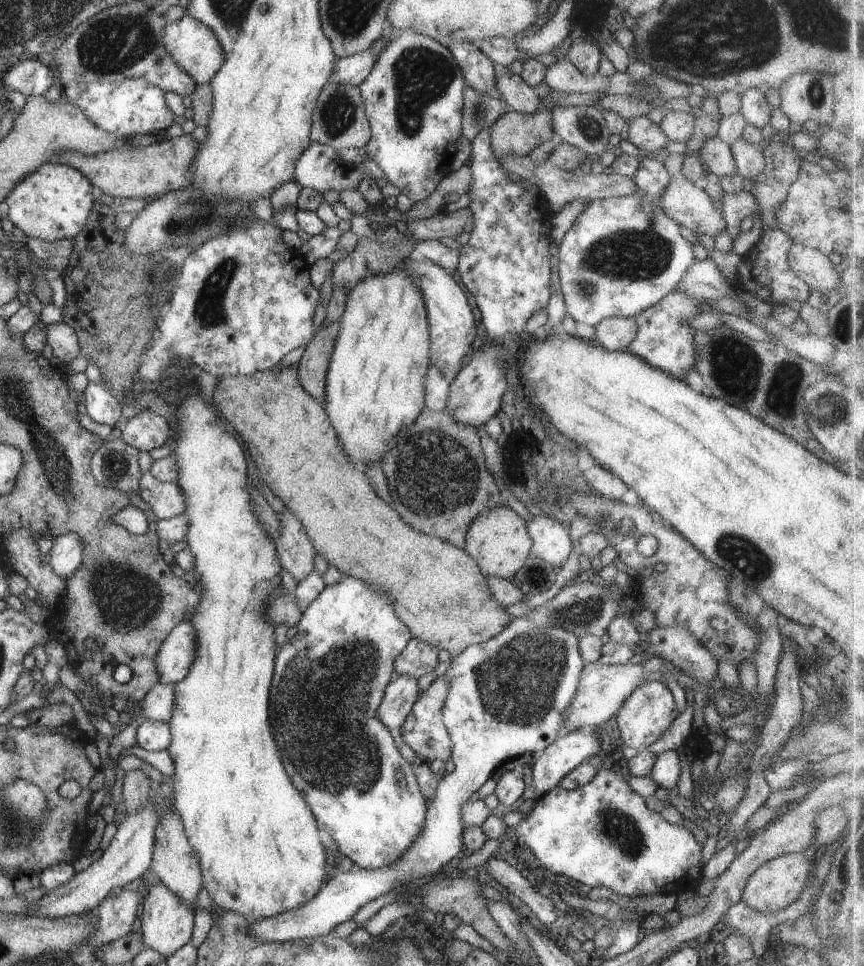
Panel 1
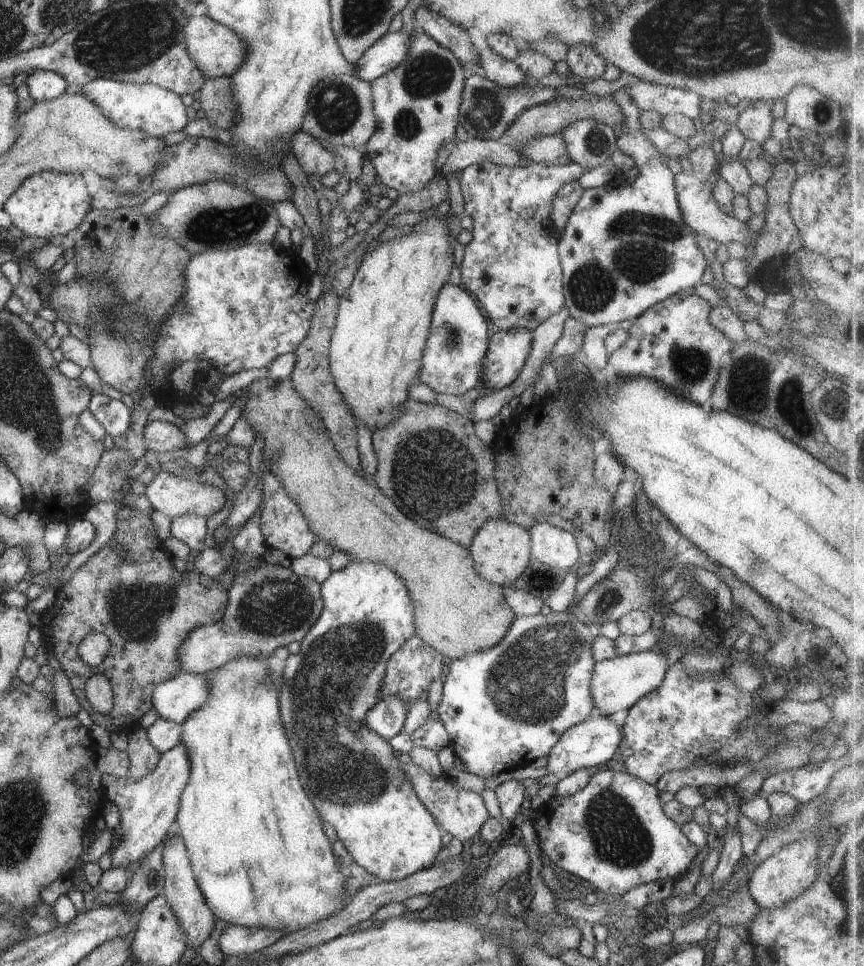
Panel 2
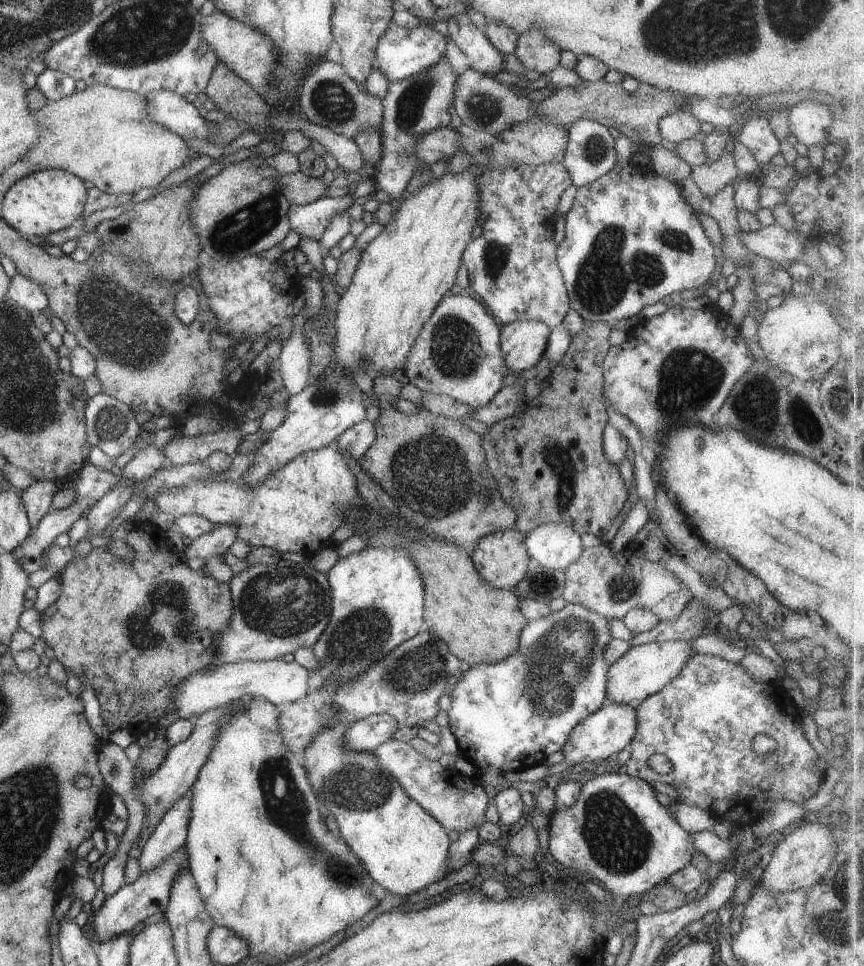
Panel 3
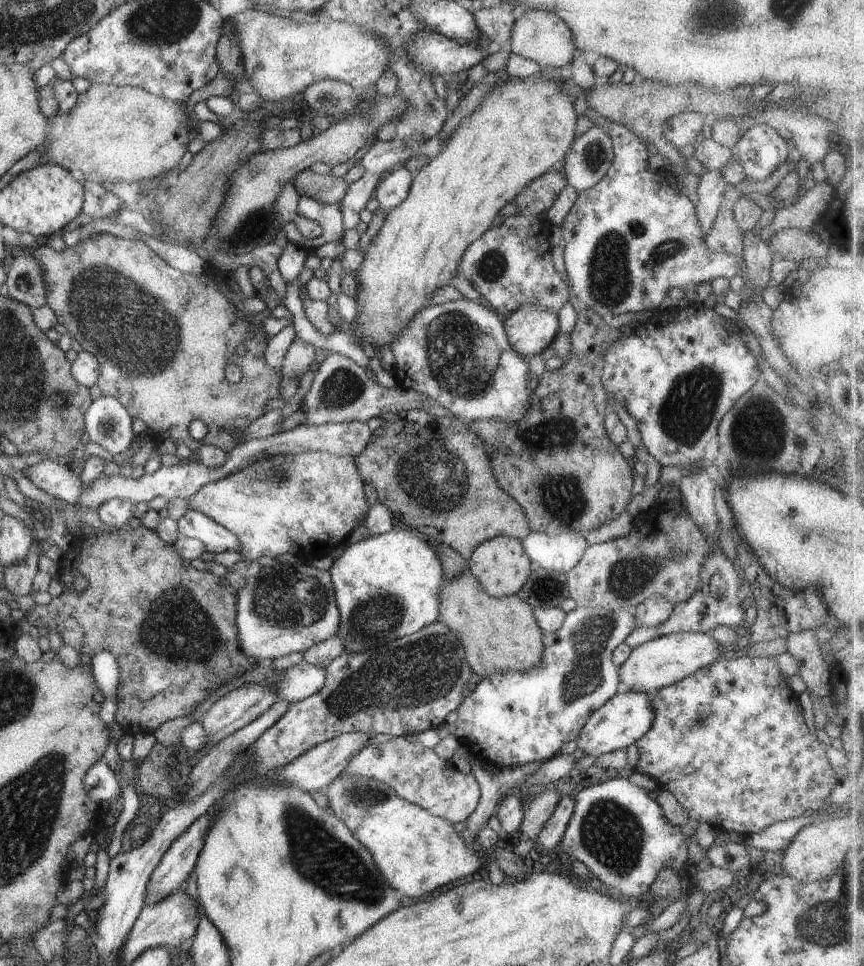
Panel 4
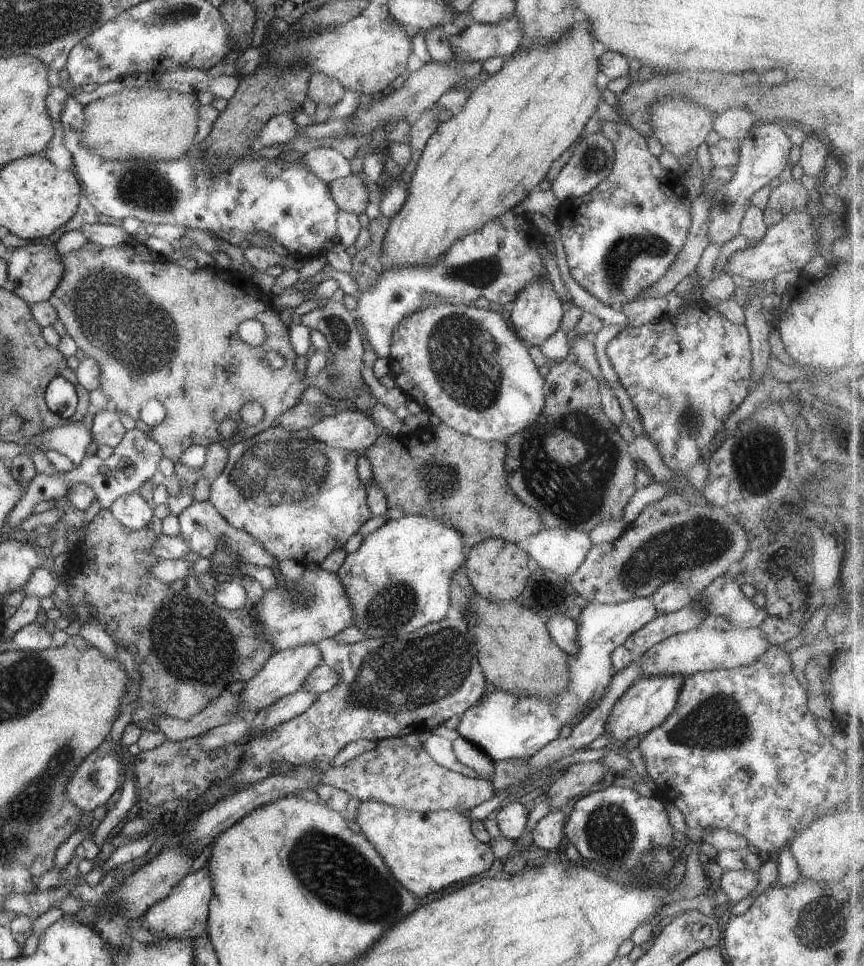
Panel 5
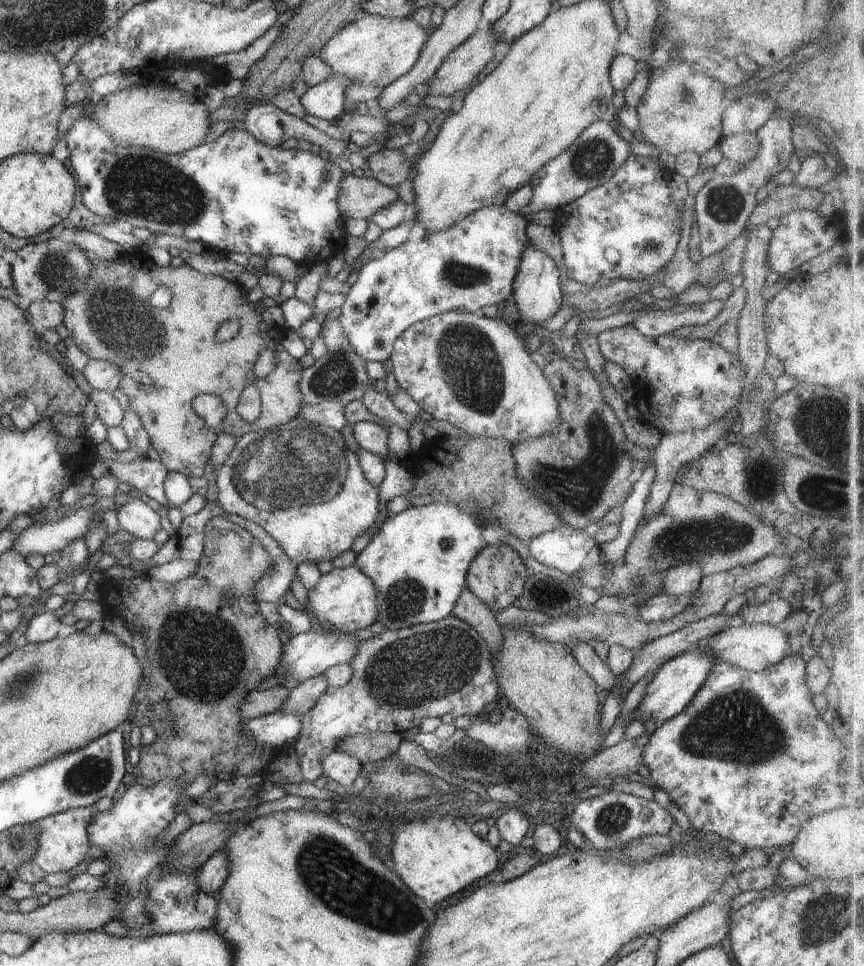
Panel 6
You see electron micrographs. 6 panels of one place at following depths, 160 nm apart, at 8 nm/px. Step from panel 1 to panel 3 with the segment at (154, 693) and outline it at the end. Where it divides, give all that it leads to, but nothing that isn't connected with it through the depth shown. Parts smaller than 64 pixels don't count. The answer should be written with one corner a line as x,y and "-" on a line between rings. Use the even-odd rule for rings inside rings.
282,658
216,664
208,666
206,670
194,672
192,676
186,678
186,682
176,690
173,704
176,706
175,714
178,714
180,719
194,721
208,710
248,697
266,700
276,706
286,702
294,703
299,699
304,699
314,683
315,680
306,668
295,661
288,664

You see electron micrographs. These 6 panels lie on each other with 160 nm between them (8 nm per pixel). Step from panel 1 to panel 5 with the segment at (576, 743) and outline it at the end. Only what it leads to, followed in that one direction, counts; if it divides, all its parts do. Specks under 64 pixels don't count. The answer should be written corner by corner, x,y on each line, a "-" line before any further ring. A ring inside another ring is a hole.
682,675
638,678
635,684
626,689
625,693
614,703
608,715
603,736
608,734
610,738
617,740
616,745
619,745
632,736
642,737
654,727
660,726
674,710
685,678

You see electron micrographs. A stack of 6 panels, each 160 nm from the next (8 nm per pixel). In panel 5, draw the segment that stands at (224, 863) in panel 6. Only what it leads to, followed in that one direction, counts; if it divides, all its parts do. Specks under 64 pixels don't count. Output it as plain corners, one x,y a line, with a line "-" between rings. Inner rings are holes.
207,864
197,872
190,871
172,892
162,900
155,902
138,919
140,926
146,929
152,928
157,933
158,940
174,939
181,941
194,941
206,930
209,915
209,904
212,898
212,881
210,880

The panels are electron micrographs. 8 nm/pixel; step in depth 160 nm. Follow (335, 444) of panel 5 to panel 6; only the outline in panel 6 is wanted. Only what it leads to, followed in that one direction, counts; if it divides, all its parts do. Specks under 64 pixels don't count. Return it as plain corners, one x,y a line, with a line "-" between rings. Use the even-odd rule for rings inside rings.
359,421
353,424
353,435
360,449
388,460
388,431
373,421

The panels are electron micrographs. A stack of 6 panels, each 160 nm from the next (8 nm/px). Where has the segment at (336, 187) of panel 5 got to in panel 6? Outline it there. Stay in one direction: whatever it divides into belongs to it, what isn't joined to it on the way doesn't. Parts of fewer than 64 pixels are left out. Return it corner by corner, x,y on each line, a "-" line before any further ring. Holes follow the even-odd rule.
344,174
337,198
342,219
370,219
381,208
400,198
397,189
378,182
374,177

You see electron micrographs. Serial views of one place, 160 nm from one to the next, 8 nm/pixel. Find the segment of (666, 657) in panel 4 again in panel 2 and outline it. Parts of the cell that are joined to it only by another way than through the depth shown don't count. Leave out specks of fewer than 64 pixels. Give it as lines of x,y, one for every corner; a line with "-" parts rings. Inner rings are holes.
665,648
659,653
650,650
597,661
590,685
590,694
595,706
594,713
608,717
614,712
628,710
639,698
658,688
668,670
668,662
664,655

